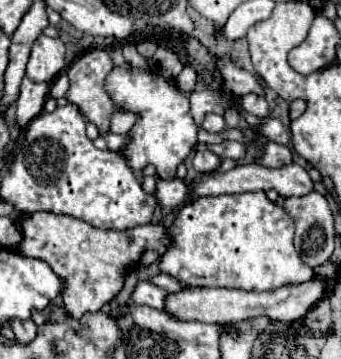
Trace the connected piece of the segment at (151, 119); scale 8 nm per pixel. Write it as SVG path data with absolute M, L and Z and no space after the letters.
M114 68L106 78L106 90L116 102L116 106L140 114L140 120L130 130L132 142L126 146L124 152L124 158L128 160L130 168L142 170L146 164L154 164L160 178L164 180L174 178L178 164L186 160L186 156L198 142L196 138L198 128L190 114L188 94L172 88L170 82L164 80L156 70L142 72L138 68L130 70Z

